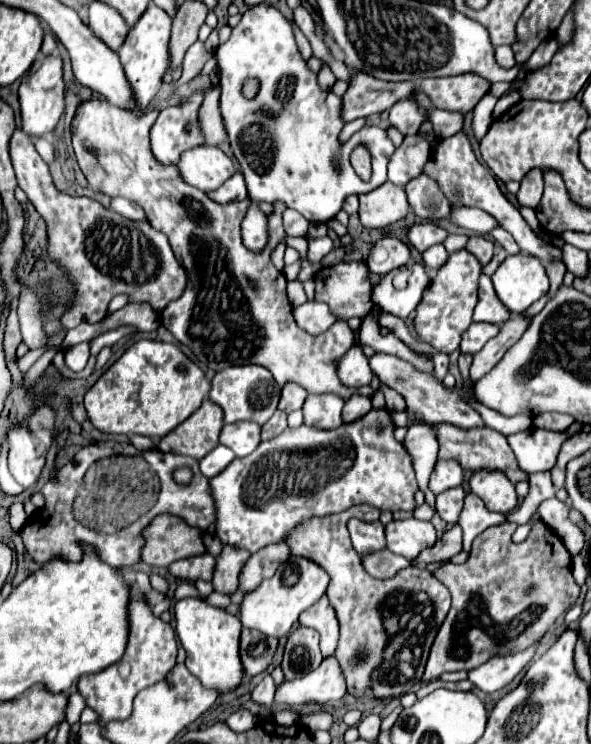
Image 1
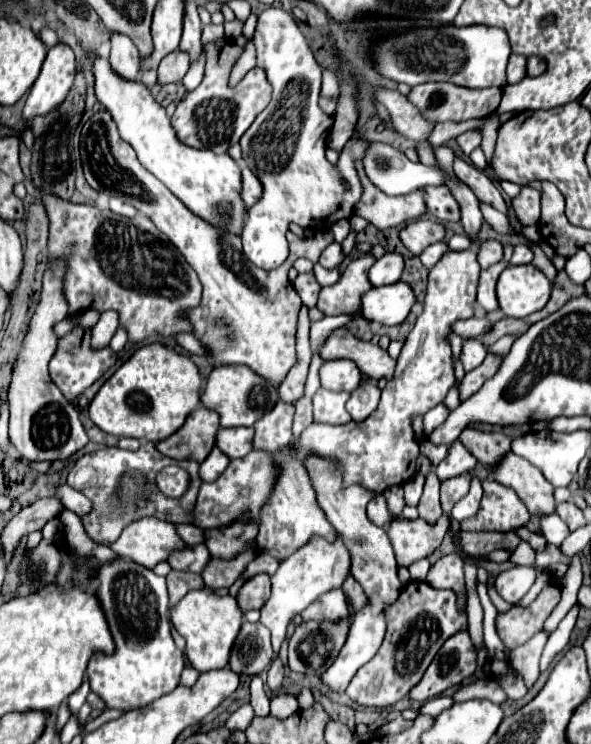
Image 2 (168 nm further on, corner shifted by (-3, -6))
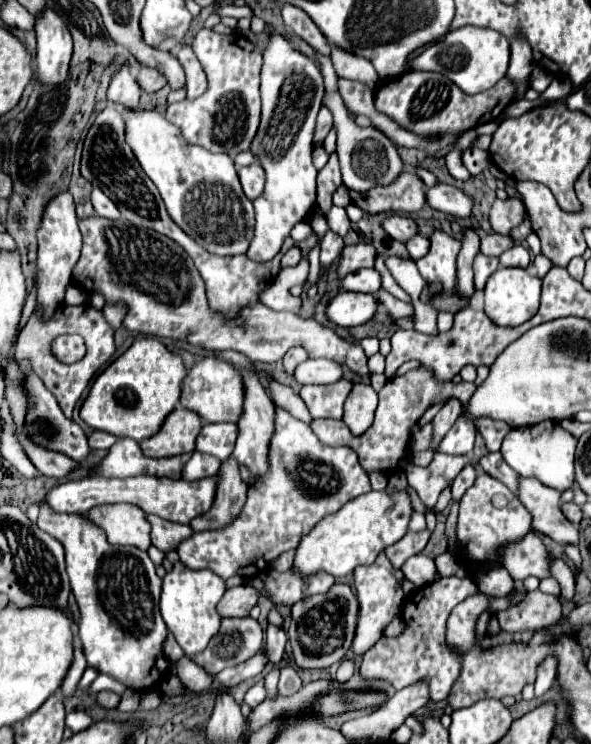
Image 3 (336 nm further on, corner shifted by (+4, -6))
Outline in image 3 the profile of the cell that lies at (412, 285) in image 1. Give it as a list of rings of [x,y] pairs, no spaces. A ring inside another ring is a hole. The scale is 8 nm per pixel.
[[[339,292],[335,298],[331,298],[325,306],[325,316],[335,326],[359,326],[377,312],[379,302],[373,294],[351,294],[351,292]]]

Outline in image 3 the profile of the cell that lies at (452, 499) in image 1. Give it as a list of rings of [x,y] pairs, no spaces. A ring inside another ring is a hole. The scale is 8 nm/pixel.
[[[435,452],[435,458],[429,466],[421,468],[415,464],[409,464],[405,470],[409,486],[417,492],[421,502],[429,508],[437,504],[437,498],[445,486],[451,486],[459,470],[471,462],[469,456],[451,456],[443,452]]]

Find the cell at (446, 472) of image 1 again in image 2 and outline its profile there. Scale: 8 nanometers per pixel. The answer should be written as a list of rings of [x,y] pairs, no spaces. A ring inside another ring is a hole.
[[[454,442],[454,444],[450,444],[448,456],[436,466],[436,476],[440,482],[444,482],[444,480],[456,478],[460,474],[472,472],[476,464],[478,464],[478,460],[464,446],[460,442]]]

